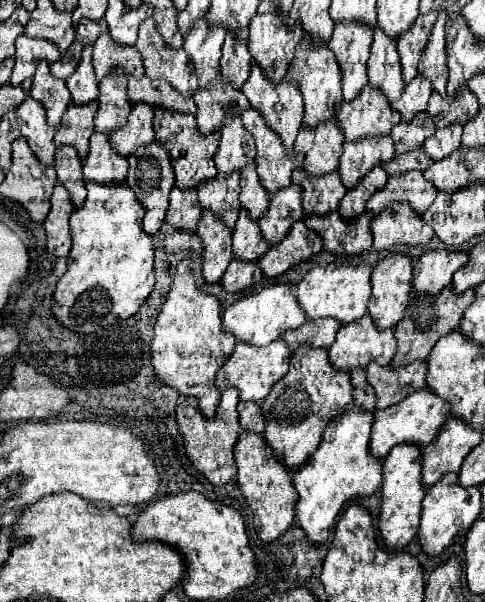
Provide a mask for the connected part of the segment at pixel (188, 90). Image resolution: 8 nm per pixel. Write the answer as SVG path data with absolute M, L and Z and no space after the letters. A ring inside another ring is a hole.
M147 18L141 24L135 48L143 58L145 74L149 78L167 80L183 98L191 98L195 94L195 70L191 70L187 52L167 48L161 34L155 30L153 18Z

